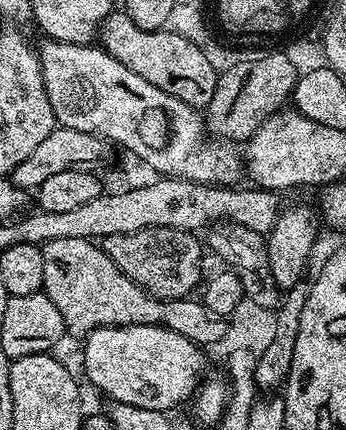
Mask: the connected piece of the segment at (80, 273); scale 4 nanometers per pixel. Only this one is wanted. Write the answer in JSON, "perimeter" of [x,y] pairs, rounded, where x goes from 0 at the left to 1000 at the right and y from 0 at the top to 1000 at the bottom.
{"perimeter":[[[159,553],[147,563],[116,570],[118,588],[124,591],[124,677],[136,693],[147,693],[147,702],[159,702],[159,714],[176,723],[188,742],[188,760],[202,774],[225,772],[234,786],[257,779],[277,763],[301,763],[306,758],[335,758],[341,753],[462,753],[474,760],[506,767],[517,777],[529,777],[552,795],[564,795],[572,805],[595,805],[592,800],[642,798],[653,788],[653,747],[642,737],[610,730],[592,707],[569,693],[538,693],[532,698],[451,698],[445,688],[402,667],[379,647],[367,647],[367,637],[355,637],[344,628],[344,619],[332,619],[332,609],[321,609],[312,591],[292,579],[272,560],[243,558],[240,553]]]}

